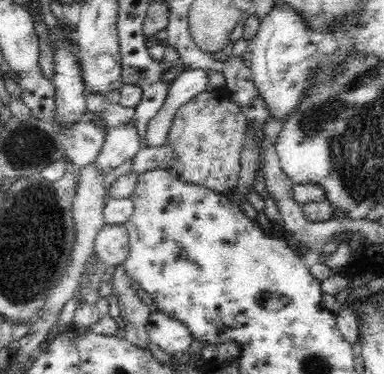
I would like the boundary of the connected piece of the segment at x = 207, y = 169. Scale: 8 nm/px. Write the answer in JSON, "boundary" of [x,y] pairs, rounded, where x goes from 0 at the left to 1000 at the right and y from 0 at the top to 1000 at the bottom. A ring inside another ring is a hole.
{"boundary":[[[544,241],[513,251],[477,278],[453,310],[435,382],[451,396],[443,452],[461,457],[482,489],[531,497],[576,521],[622,492],[628,406],[646,329],[638,305],[583,241]]]}

